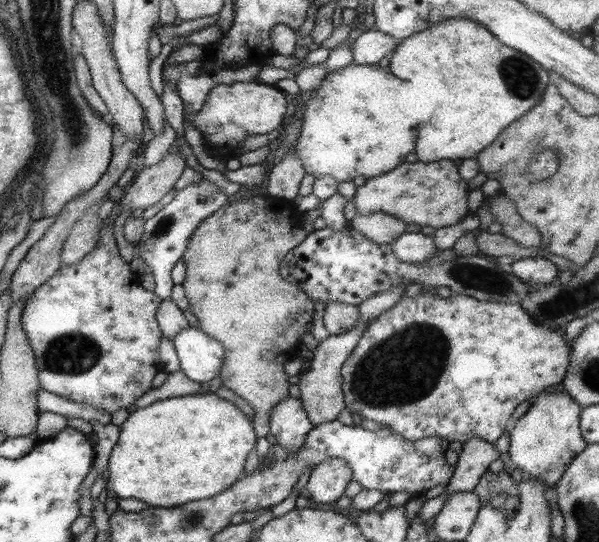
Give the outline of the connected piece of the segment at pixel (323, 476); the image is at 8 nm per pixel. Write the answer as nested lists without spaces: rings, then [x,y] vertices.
[[[328,458],[311,471],[306,488],[313,502],[333,504],[345,494],[352,480],[352,470],[341,458]]]

